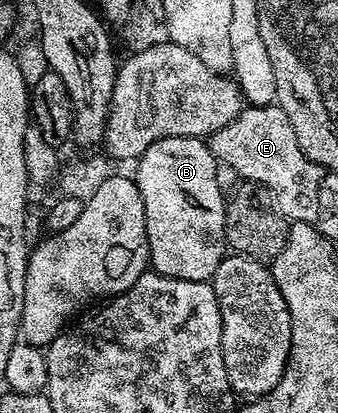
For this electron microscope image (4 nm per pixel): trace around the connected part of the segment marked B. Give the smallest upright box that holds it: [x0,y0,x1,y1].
[136,136,227,282]

